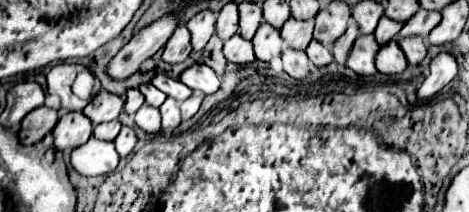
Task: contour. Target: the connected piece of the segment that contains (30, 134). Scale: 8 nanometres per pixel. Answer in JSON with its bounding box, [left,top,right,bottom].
[18,106,58,144]

